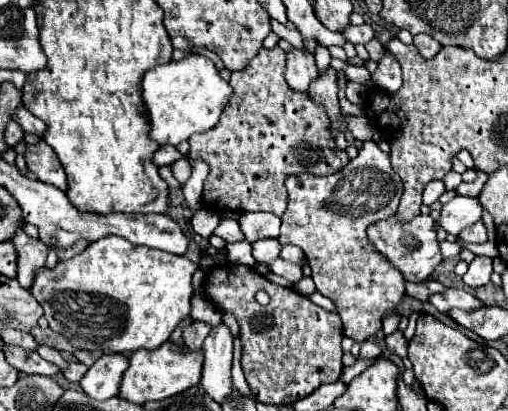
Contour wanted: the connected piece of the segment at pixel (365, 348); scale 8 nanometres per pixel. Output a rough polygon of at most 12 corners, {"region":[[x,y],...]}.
{"region":[[364,341],[358,359],[376,359],[382,349]]}

